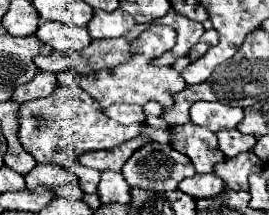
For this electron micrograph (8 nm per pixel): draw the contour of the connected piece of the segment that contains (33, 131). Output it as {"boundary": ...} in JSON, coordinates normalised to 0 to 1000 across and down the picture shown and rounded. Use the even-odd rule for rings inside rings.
{"boundary":[[[271,326],[249,330],[260,330],[260,377],[245,395],[223,395],[216,358],[208,358],[212,400],[245,405],[208,405],[193,423],[193,442],[164,451],[164,460],[134,460],[134,470],[97,470],[74,488],[74,507],[67,507],[67,572],[74,572],[67,637],[89,674],[89,693],[104,712],[119,712],[141,758],[208,758],[208,767],[230,767],[230,777],[275,795],[297,833],[305,888],[357,898],[357,870],[372,842],[372,795],[342,795],[342,786],[297,767],[297,721],[312,702],[439,684],[461,656],[513,637],[535,600],[535,572],[461,591],[461,581],[401,553],[394,535],[379,535],[372,488],[312,414],[297,414],[290,358],[309,344]]]}

